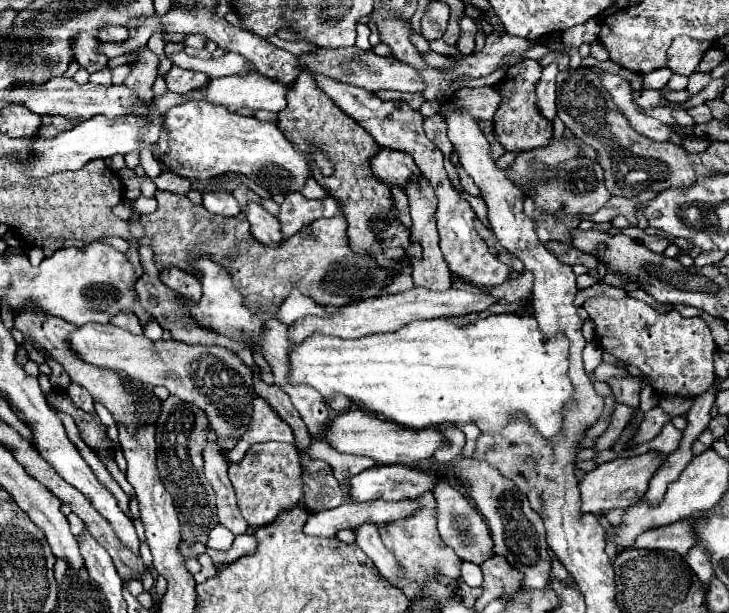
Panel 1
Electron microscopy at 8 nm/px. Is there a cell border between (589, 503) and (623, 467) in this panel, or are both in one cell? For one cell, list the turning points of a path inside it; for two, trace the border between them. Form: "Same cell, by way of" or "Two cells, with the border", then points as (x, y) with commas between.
Same cell, by way of (611, 489)

